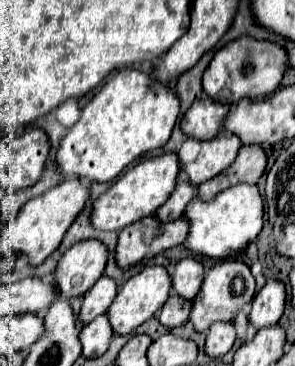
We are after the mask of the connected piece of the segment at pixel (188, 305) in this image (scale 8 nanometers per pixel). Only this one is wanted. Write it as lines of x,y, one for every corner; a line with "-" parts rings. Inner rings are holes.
171,293
157,317
165,327
173,329
173,327
181,327
181,325
185,325
189,321
191,309
193,309
191,299
185,299
185,297
177,295
177,293

